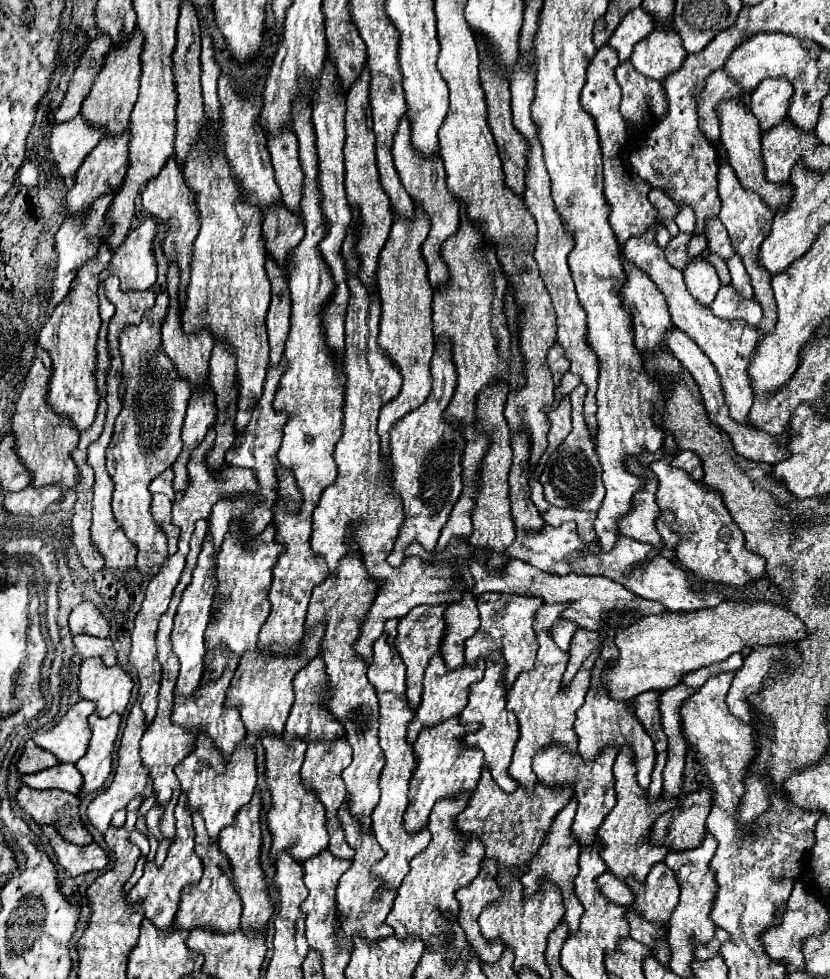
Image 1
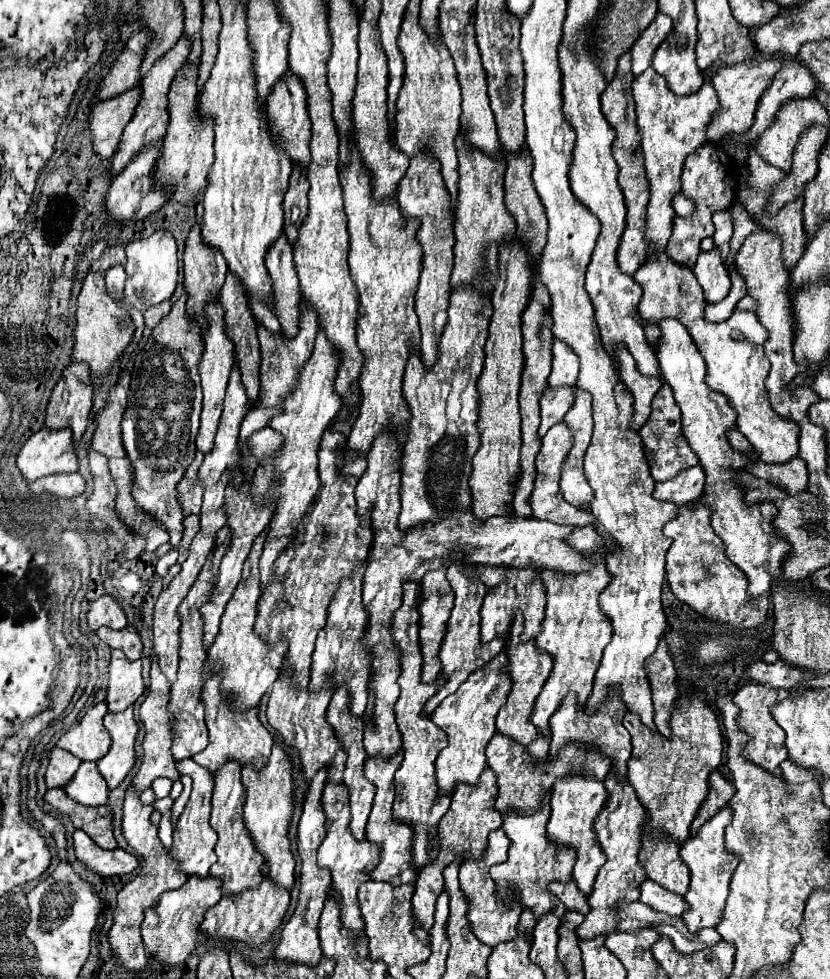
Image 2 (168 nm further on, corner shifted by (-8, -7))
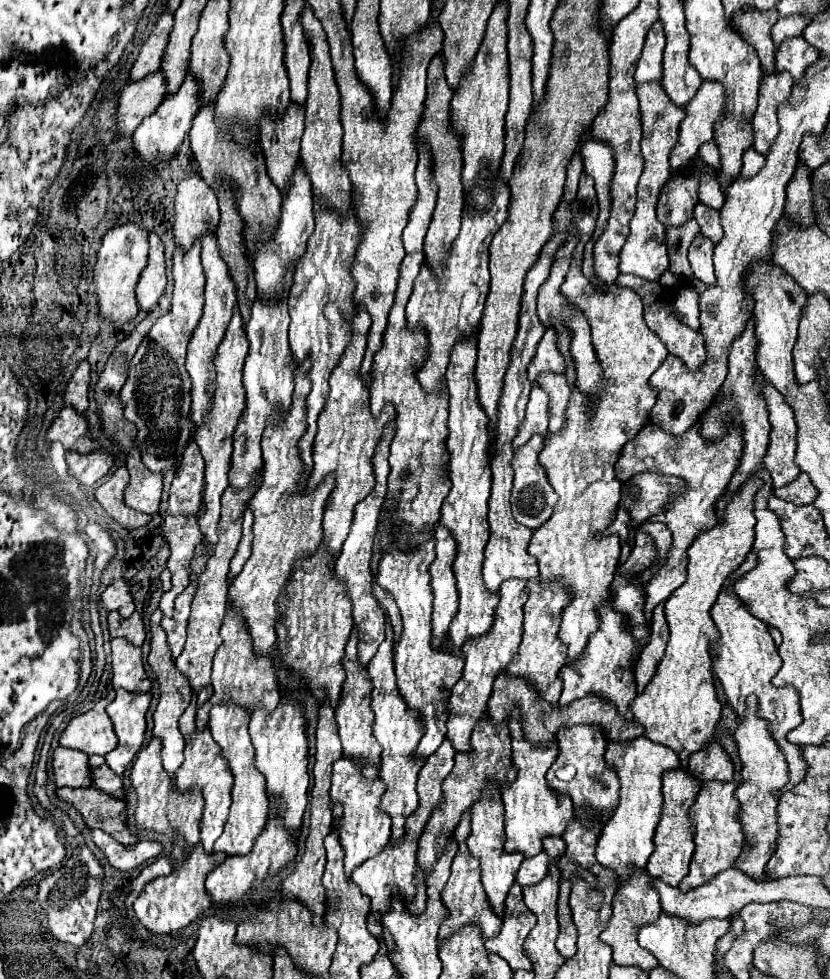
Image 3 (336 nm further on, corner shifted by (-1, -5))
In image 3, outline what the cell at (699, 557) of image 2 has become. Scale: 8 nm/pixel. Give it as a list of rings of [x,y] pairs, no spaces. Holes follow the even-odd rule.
[[[731,591],[719,593],[719,599],[711,609],[711,617],[721,633],[719,641],[713,647],[713,671],[723,685],[723,691],[737,715],[737,721],[741,721],[741,711],[745,711],[745,699],[749,695],[757,697],[759,717],[769,723],[769,733],[773,735],[777,747],[781,747],[789,763],[789,789],[793,789],[797,783],[803,781],[807,773],[807,763],[801,755],[801,747],[797,747],[797,743],[789,743],[785,735],[793,731],[793,727],[801,725],[801,705],[797,703],[797,691],[793,691],[791,687],[771,685],[771,679],[775,677],[783,661],[767,631],[767,625],[761,619],[749,615],[749,611],[745,611],[737,595]]]

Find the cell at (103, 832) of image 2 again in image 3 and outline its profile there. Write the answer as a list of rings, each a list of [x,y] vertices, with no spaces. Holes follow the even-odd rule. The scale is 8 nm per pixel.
[[[61,787],[57,795],[59,799],[73,805],[91,829],[99,827],[123,845],[133,845],[139,841],[139,837],[127,827],[127,803],[123,799],[113,799],[111,795],[105,795],[95,787]],[[99,817],[103,817],[103,821],[99,821]]]

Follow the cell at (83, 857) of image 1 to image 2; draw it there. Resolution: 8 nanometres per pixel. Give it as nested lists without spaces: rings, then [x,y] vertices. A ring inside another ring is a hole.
[[[80,829],[74,831],[72,839],[74,839],[76,859],[86,869],[90,869],[92,873],[96,873],[100,877],[132,873],[136,869],[136,865],[138,865],[138,859],[134,855],[122,851],[122,849],[104,851],[100,847],[96,847],[96,843],[92,839],[88,839],[88,835],[82,833]]]

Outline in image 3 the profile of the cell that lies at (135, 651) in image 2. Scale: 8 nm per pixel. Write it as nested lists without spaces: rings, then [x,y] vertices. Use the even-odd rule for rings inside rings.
[[[111,611],[109,613],[109,633],[111,637],[125,637],[133,645],[143,645],[145,641],[145,627],[137,611],[131,617],[121,617],[117,611]]]

